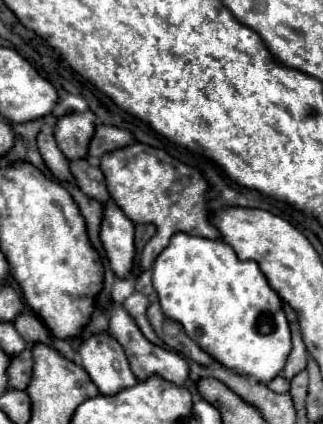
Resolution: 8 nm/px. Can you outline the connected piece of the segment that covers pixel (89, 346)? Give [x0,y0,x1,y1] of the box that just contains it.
[81,334,137,396]

